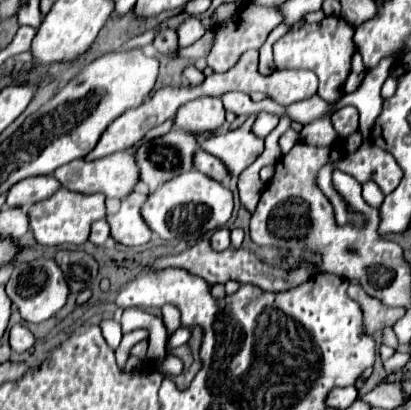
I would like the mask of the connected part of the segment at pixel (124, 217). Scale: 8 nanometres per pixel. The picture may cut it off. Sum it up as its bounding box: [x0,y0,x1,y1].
[106,192,152,246]

